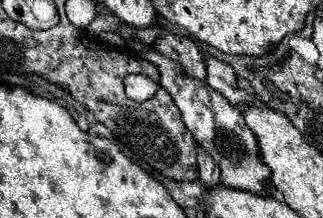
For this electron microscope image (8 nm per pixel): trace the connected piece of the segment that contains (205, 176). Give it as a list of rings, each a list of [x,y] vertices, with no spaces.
[[[198,149],[198,167],[200,167],[200,181],[204,187],[212,189],[220,185],[220,169],[216,169],[216,163],[204,153],[204,149]]]

